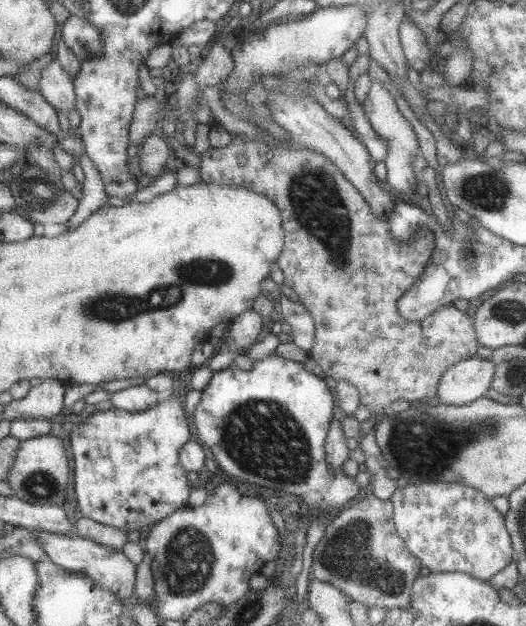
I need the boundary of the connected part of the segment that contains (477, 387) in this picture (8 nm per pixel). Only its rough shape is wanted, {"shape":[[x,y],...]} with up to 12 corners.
{"shape":[[476,356],[438,379],[434,401],[466,405],[491,387],[494,363]]}

